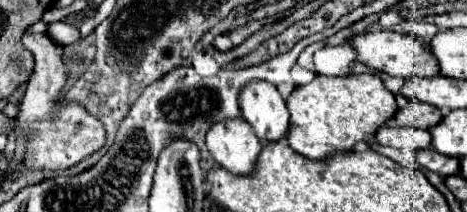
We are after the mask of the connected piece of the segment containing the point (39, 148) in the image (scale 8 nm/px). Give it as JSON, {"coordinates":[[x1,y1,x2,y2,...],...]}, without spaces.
{"coordinates":[[47,34,23,35,23,46,33,54,35,68,27,82,27,92,23,96,21,110,17,114,19,126,25,136,23,164,31,170,67,170,77,166,81,160,105,146,103,122,91,116,81,104,69,102,61,108,61,90,67,82,67,68,63,64,63,46,55,44]]}

